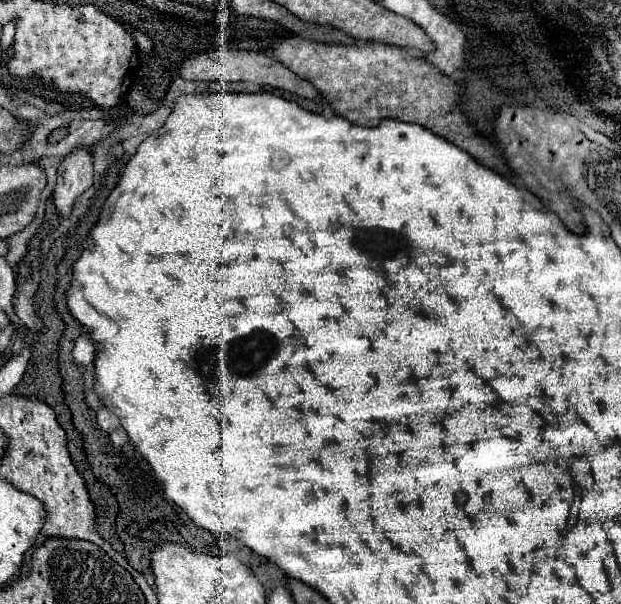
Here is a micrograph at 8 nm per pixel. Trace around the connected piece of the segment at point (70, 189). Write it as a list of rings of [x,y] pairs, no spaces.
[[[86,145],[74,147],[74,151],[58,167],[54,203],[62,215],[70,215],[76,197],[94,181],[94,161],[90,161],[90,153],[86,153],[86,149]]]

